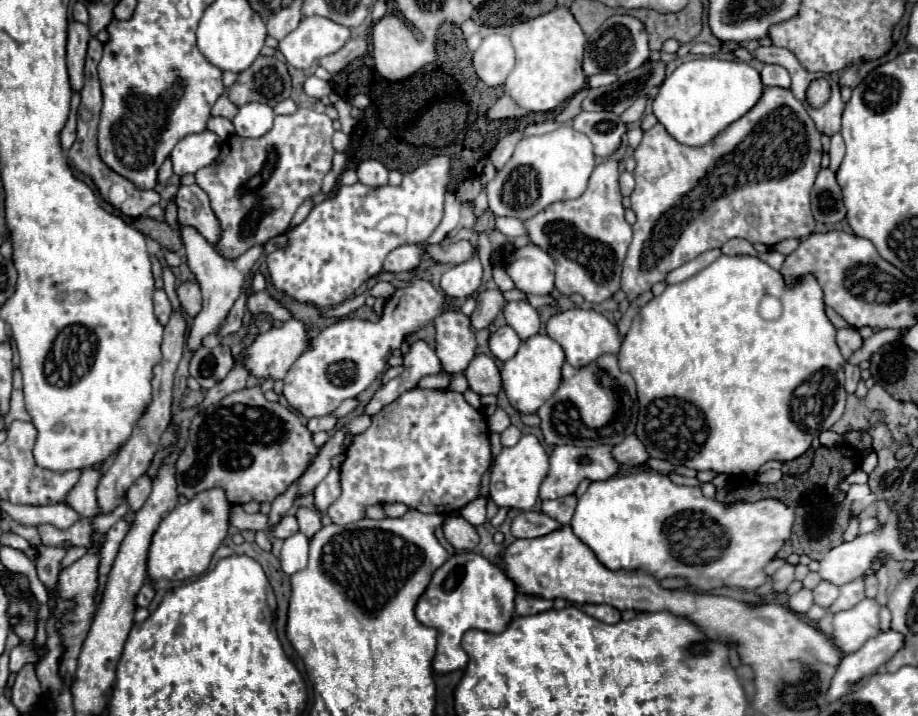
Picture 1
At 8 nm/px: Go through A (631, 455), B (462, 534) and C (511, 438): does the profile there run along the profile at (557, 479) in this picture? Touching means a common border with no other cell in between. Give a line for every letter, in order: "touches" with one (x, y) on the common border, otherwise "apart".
A: touches (612, 457)
B: apart
C: apart

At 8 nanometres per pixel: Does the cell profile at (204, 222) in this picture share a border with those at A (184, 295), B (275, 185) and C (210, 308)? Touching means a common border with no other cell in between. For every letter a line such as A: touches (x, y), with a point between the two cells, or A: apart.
A: apart
B: touches (211, 209)
C: touches (199, 233)

